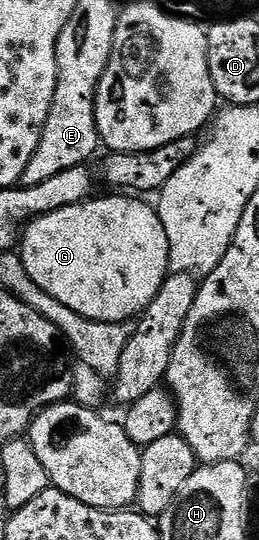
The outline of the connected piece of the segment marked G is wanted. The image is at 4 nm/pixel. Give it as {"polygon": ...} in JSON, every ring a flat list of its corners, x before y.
{"polygon":[[139,196,92,197,76,206,42,214,27,223,21,234,21,257,29,276,49,296,61,300,89,320,102,322,129,322,138,319,157,296,167,278,169,267,169,240,161,228,158,209]]}

